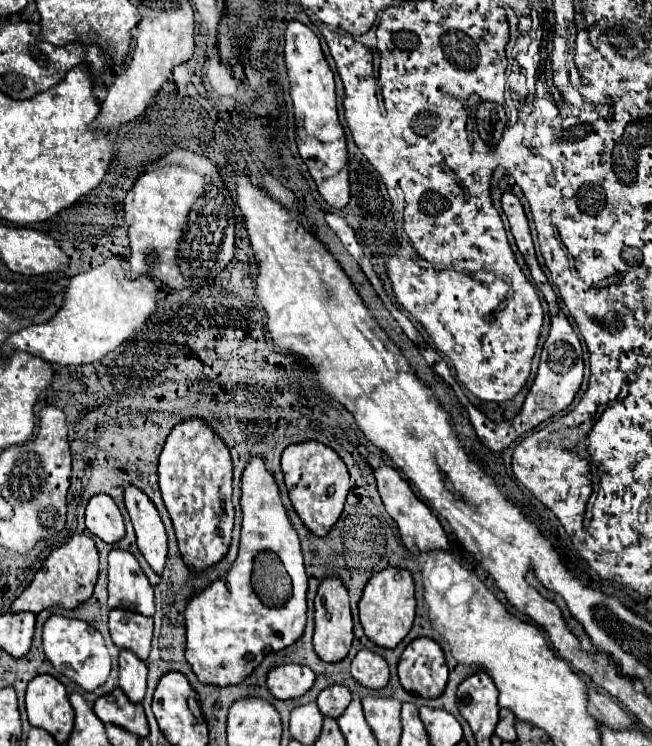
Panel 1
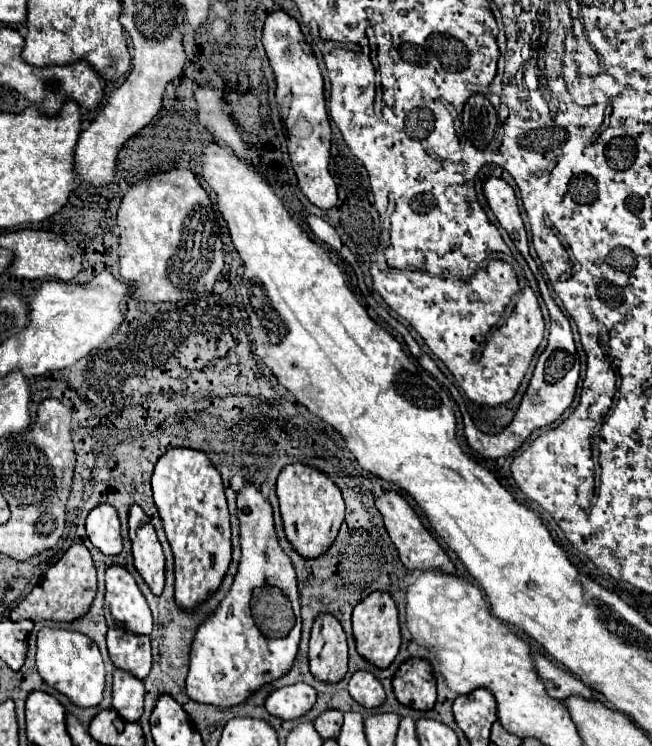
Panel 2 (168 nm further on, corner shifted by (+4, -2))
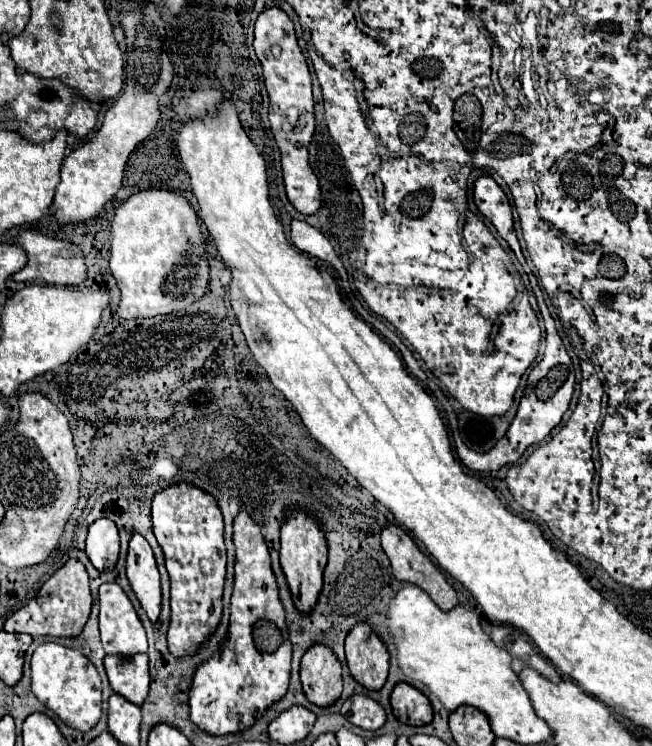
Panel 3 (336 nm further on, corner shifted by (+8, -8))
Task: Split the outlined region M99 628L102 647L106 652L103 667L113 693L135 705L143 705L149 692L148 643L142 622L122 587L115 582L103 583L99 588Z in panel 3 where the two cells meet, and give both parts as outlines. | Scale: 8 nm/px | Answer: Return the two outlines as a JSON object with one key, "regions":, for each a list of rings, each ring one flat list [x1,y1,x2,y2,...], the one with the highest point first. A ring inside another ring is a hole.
{"regions":[[[115,582,103,583,99,588,99,628,102,647,106,655,131,656,147,654,147,635,133,604,122,587]],[[147,654,106,655,103,667,113,693,135,705,143,705,151,682,148,659]]]}

